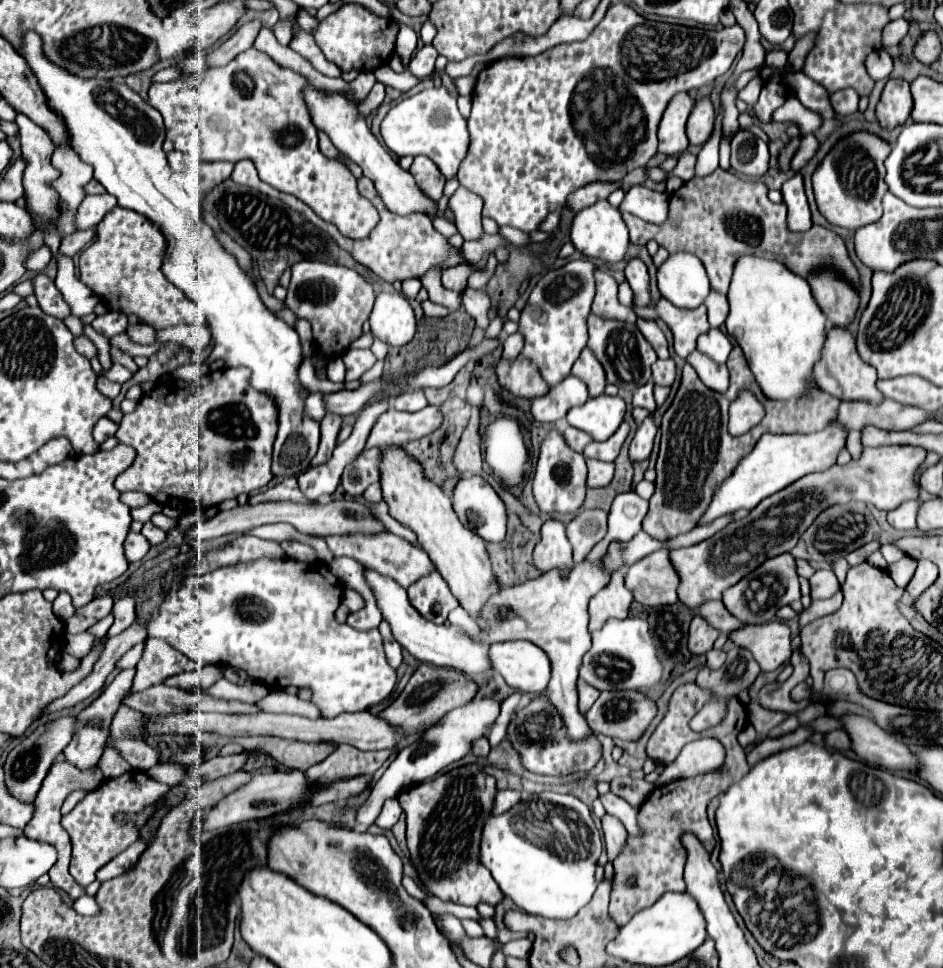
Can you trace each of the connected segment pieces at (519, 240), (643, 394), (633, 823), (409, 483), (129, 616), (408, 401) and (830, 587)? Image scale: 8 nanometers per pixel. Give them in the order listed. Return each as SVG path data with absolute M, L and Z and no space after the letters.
M509 226L501 228L501 236L505 236L515 246L527 246L527 244L531 244L531 236L529 234L525 234L521 230L515 230L515 228L509 228Z
M653 382L637 388L637 392L633 396L633 406L641 406L641 408L647 408L649 412L655 412L657 404L655 404L655 398L653 398Z
M611 792L603 796L603 806L605 806L607 814L615 816L617 820L621 820L621 824L625 826L629 836L637 836L637 838L643 836L643 828L637 822L637 812L639 810L635 806L631 806L629 802L625 802L623 798L619 798L619 796L611 794Z
M389 448L389 452L383 452L381 486L383 500L389 504L389 514L417 534L421 548L429 554L443 580L449 584L461 608L471 618L477 618L489 596L501 590L501 582L493 576L491 560L485 548L487 542L459 522L453 510L453 500L445 496L441 486L429 482L423 476L419 462L409 458L401 448Z
M129 596L125 598L117 598L115 606L113 606L113 624L109 628L109 636L121 634L125 628L129 628L133 624L135 618L135 604L133 600L129 600Z
M409 390L395 398L393 408L395 410L405 410L405 412L417 412L417 410L421 410L427 405L428 401L423 390Z
M817 570L811 578L811 598L829 598L839 592L839 580L833 570Z

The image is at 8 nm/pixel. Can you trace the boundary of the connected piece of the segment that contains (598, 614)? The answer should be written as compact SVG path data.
M617 570L613 574L611 584L605 590L601 590L597 594L597 598L593 598L593 602L589 606L589 614L591 614L589 630L591 632L601 628L609 618L627 618L633 596L623 586L623 576L625 576L625 572Z

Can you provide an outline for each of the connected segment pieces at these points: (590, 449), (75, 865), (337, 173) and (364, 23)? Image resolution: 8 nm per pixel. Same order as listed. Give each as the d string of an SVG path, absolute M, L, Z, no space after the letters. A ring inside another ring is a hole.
M623 422L619 426L619 430L605 442L593 442L585 448L585 458L597 458L597 460L603 460L603 462L615 462L615 458L619 456L619 450L621 450L621 444L625 442L629 434L629 426L627 422Z
M129 770L113 780L105 780L99 788L91 790L69 814L61 818L61 826L71 836L73 854L71 854L71 876L81 884L87 886L95 880L95 872L113 860L119 852L129 848L137 838L139 832L133 826L121 826L115 822L117 812L141 812L145 806L153 804L155 800L163 798L169 792L167 784L161 784L147 776L141 770Z
M249 48L249 50L241 52L241 56L235 56L235 58L231 60L231 64L227 64L227 66L213 66L213 68L211 68L209 62L207 62L207 54L209 54L209 52L206 53L204 50L197 49L194 50L194 52L189 52L186 55L187 57L180 61L181 64L187 64L179 68L181 72L184 72L184 76L181 76L179 80L173 80L173 82L155 82L155 84L151 84L151 88L149 88L149 104L161 112L161 116L163 116L163 120L165 120L165 138L169 138L169 140L173 142L175 150L178 150L176 152L179 152L178 162L180 161L180 170L178 170L178 176L171 171L170 177L167 178L167 188L169 188L171 200L177 200L181 206L189 206L191 210L195 210L195 208L201 208L201 210L203 210L201 197L202 193L203 195L207 194L207 192L203 192L203 164L205 164L205 162L216 162L215 160L229 160L217 162L239 162L239 160L243 160L243 158L249 158L249 160L255 164L255 168L257 168L257 172L259 172L259 178L261 178L261 180L271 180L271 186L277 188L279 192L287 192L287 194L293 194L293 196L297 196L299 200L303 200L309 208L315 210L315 214L317 214L321 220L335 224L343 236L347 236L347 238L365 238L365 236L377 226L379 214L377 214L377 210L373 208L373 204L357 192L355 176L353 176L341 162L323 156L323 152L319 150L317 128L313 126L313 122L311 122L311 118L309 118L309 110L307 110L305 100L303 100L303 94L301 94L301 92L303 92L303 86L307 84L307 80L305 80L301 74L297 74L295 70L279 66L279 64L273 62L265 52L259 52L259 50L255 50L255 48Z
M345 4L337 12L319 20L319 24L313 28L313 38L321 48L321 52L325 54L325 58L337 64L343 72L349 70L371 72L387 64L387 58L395 48L395 36L397 36L397 26L391 18L377 16L361 4Z

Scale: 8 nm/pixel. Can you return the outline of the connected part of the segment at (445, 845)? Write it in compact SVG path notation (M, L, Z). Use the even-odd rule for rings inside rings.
M479 764L457 766L399 794L401 808L407 814L411 862L429 894L463 906L477 906L481 902L497 906L503 902L503 892L479 860L481 826L493 812L495 794L495 778L485 774Z

